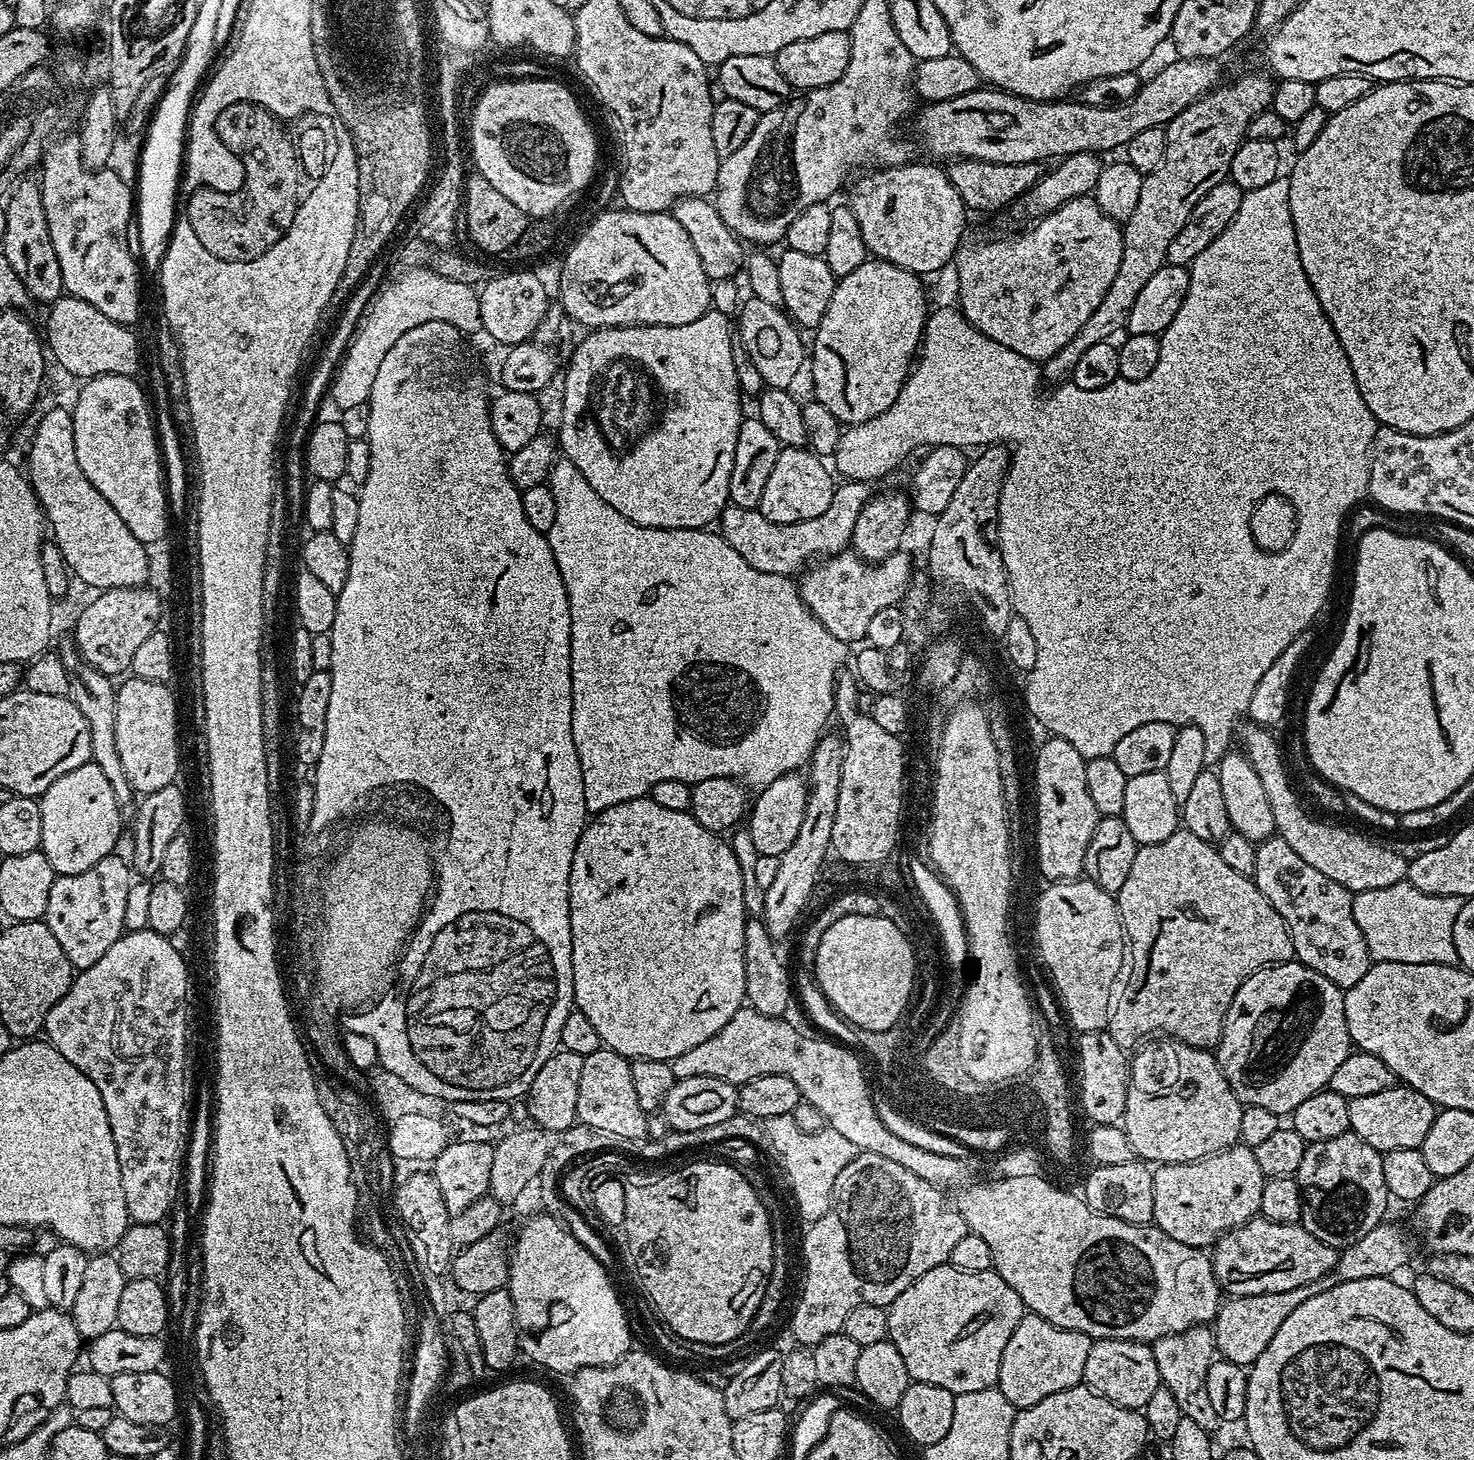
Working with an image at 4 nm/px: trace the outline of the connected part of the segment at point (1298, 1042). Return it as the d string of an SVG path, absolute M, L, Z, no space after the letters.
M1289 962L1263 968L1261 972L1255 972L1253 976L1246 978L1246 982L1242 982L1242 986L1238 986L1238 994L1234 994L1234 1002L1230 1002L1230 1010L1224 1019L1224 1029L1220 1035L1220 1043L1214 1049L1214 1055L1226 1082L1230 1082L1230 1090L1234 1090L1234 1094L1240 1099L1241 1105L1262 1106L1273 1112L1275 1116L1284 1118L1298 1106L1302 1106L1302 1102L1306 1102L1306 1098L1310 1098L1310 1094L1318 1094L1331 1085L1334 1070L1338 1070L1338 1066L1342 1066L1342 1062L1346 1062L1348 1053L1353 1051L1353 1048L1354 1045L1346 1026L1344 992L1338 986L1334 986L1334 982L1330 982L1330 978L1322 978L1322 974L1310 970L1305 964Z

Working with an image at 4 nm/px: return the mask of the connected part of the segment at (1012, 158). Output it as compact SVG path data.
M1173 59L1173 64L1156 72L1129 100L1122 100L1110 106L1090 106L1079 102L1062 100L1027 100L1021 96L1011 96L1009 92L999 90L977 90L970 94L962 94L962 98L950 98L946 102L928 104L925 112L916 120L916 128L920 131L920 140L928 147L928 152L940 162L954 160L981 160L982 162L998 162L999 164L1021 164L1022 162L1044 162L1047 156L1063 158L1094 152L1105 154L1115 148L1123 149L1142 130L1164 128L1186 106L1190 106L1199 96L1212 91L1221 83L1219 59L1214 60L1182 60Z

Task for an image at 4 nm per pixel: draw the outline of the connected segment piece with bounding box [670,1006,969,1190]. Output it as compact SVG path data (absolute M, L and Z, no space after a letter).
M741 1006L734 1018L730 1018L730 1022L726 1022L726 1026L718 1030L718 1034L706 1038L706 1042L671 1060L672 1072L677 1080L718 1078L737 1086L770 1074L785 1076L790 1078L790 1082L794 1082L794 1086L798 1086L801 1097L807 1103L822 1110L827 1127L842 1134L842 1138L850 1138L850 1142L854 1142L860 1152L882 1154L882 1158L898 1162L898 1166L910 1170L910 1174L941 1190L947 1189L946 1186L950 1184L963 1185L969 1179L959 1155L943 1156L930 1150L922 1150L918 1146L910 1146L910 1142L902 1142L898 1134L886 1130L881 1118L878 1118L868 1102L860 1057L855 1051L828 1038L815 1040L812 1036L803 1036L794 1025L787 1024L786 1021L787 1019L779 1016L767 1016L753 1008Z

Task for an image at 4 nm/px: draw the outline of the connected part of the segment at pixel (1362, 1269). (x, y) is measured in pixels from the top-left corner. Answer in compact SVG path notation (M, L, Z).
M1381 1222L1378 1226L1374 1226L1374 1230L1370 1230L1370 1234L1366 1234L1366 1238L1358 1238L1358 1242L1354 1242L1354 1246L1343 1249L1337 1255L1336 1265L1327 1274L1306 1286L1298 1286L1298 1290L1282 1290L1278 1294L1254 1294L1253 1296L1234 1296L1225 1299L1221 1303L1220 1309L1217 1310L1214 1321L1217 1353L1223 1359L1235 1364L1250 1366L1260 1357L1262 1350L1266 1350L1266 1346L1270 1346L1270 1338L1274 1338L1274 1334L1278 1334L1278 1326L1282 1326L1282 1322L1286 1322L1286 1318L1290 1314L1294 1314L1294 1310L1298 1310L1298 1306L1302 1306L1302 1302L1306 1302L1318 1293L1325 1292L1328 1288L1333 1288L1335 1284L1342 1282L1358 1282L1358 1278L1395 1277L1397 1275L1395 1272L1408 1260L1408 1244L1404 1241L1403 1230L1396 1224L1388 1223Z

